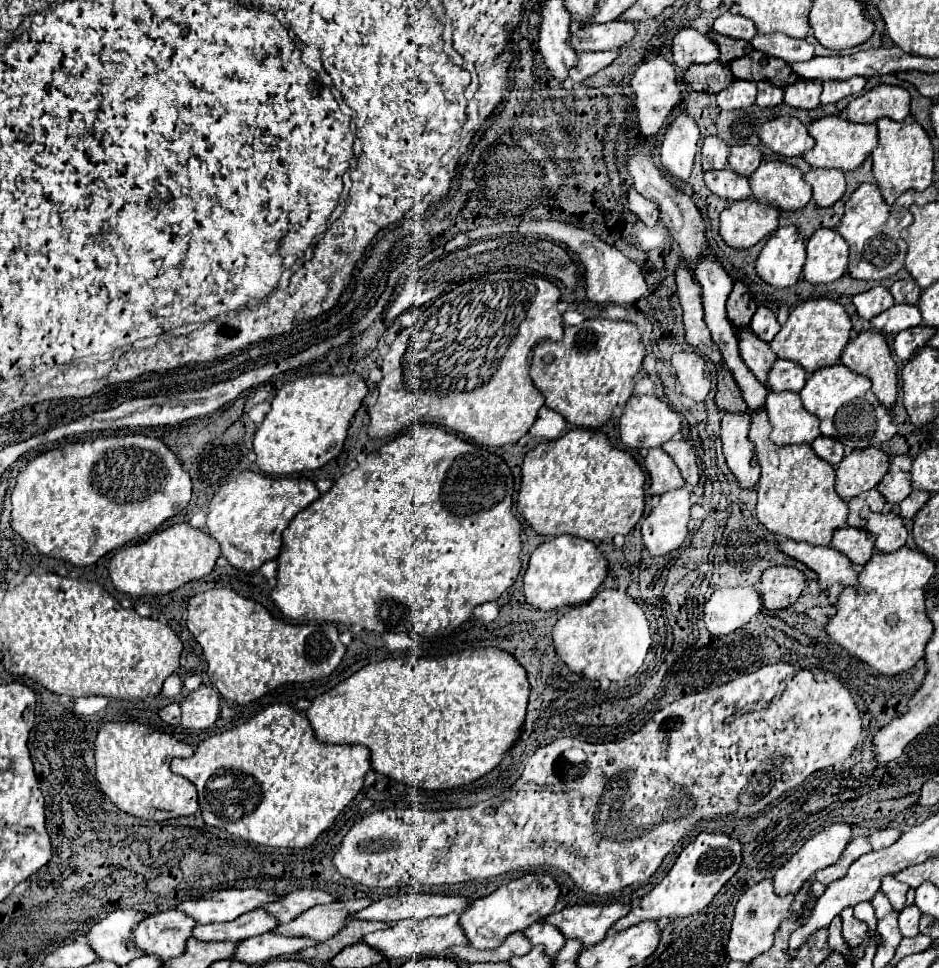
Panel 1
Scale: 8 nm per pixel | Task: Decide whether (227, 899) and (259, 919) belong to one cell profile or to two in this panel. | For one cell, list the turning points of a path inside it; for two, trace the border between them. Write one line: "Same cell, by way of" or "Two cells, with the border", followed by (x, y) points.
Two cells, with the border (198, 924), (206, 925), (209, 923), (234, 921), (235, 919), (242, 917), (245, 913), (250, 913), (255, 909), (264, 908)

